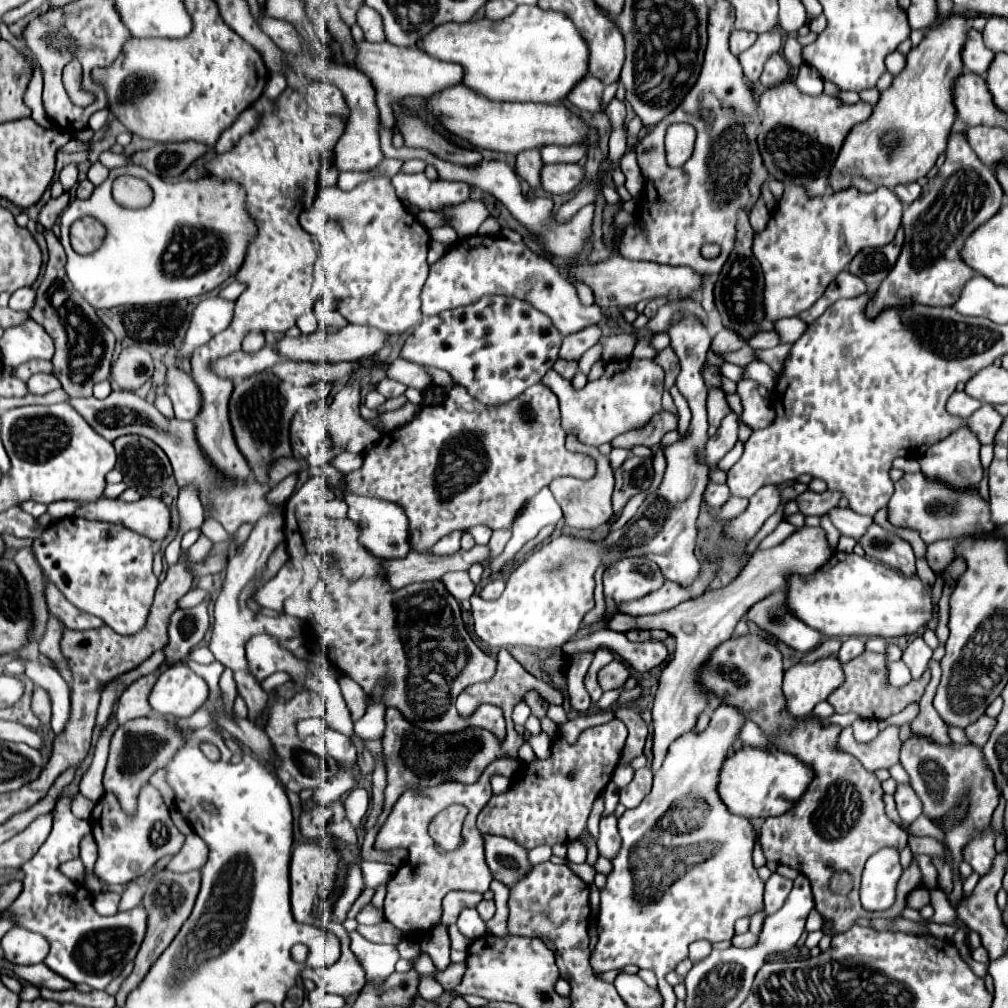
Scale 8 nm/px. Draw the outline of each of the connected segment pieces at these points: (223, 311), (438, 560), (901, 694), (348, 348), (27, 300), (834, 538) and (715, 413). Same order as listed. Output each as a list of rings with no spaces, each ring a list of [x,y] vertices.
[[[220,297],[202,299],[196,305],[188,333],[184,337],[184,343],[180,345],[178,355],[176,355],[178,367],[184,367],[184,361],[188,361],[200,345],[208,343],[216,333],[220,333],[222,329],[226,329],[230,325],[232,309],[234,309],[234,303],[220,299]]]
[[[476,545],[470,551],[458,551],[450,557],[436,555],[420,555],[410,551],[404,559],[388,559],[386,561],[386,579],[394,589],[406,587],[418,581],[440,579],[448,571],[468,571],[474,563],[484,563],[490,557],[490,549]]]
[[[864,651],[860,657],[844,663],[842,669],[844,669],[844,683],[830,693],[828,703],[834,707],[836,713],[858,713],[862,719],[876,719],[876,721],[882,721],[900,713],[910,701],[920,701],[931,679],[931,672],[927,669],[920,679],[912,679],[904,687],[894,687],[888,683],[884,675],[884,669],[886,669],[884,655],[872,653],[872,651]]]
[[[346,325],[344,329],[338,329],[334,333],[316,331],[312,335],[282,337],[276,341],[278,353],[282,353],[286,359],[312,361],[312,363],[340,363],[340,361],[366,359],[368,355],[376,355],[386,345],[388,345],[388,333],[376,331],[376,327],[366,327],[366,325]]]
[[[26,287],[26,289],[18,289],[18,291],[14,291],[12,293],[12,297],[10,297],[10,309],[14,309],[14,311],[30,311],[32,309],[32,305],[34,305],[34,289],[30,289],[30,287]]]
[[[822,517],[822,529],[826,531],[828,545],[830,545],[830,547],[836,547],[836,545],[838,545],[838,537],[840,537],[840,533],[838,533],[838,529],[830,523],[828,517]]]
[[[710,387],[708,389],[708,423],[718,427],[722,417],[730,411],[726,399],[724,399],[724,391],[718,389],[718,387]]]

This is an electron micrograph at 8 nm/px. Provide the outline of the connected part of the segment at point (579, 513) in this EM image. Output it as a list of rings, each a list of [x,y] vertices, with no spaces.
[[[566,435],[566,449],[568,451],[576,451],[576,453],[588,453],[596,459],[598,463],[598,475],[592,481],[580,481],[580,479],[572,479],[572,477],[556,477],[552,479],[552,483],[548,485],[550,493],[554,495],[554,499],[558,501],[558,505],[562,507],[562,517],[564,523],[568,527],[574,529],[596,529],[600,525],[604,525],[608,521],[608,517],[612,515],[612,491],[614,491],[614,477],[612,477],[612,465],[610,459],[606,455],[602,455],[598,451],[598,447],[588,447],[578,443],[576,435]]]

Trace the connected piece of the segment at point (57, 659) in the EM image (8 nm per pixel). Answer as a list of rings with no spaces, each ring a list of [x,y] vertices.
[[[50,615],[48,617],[48,627],[46,627],[46,633],[44,637],[40,639],[40,653],[46,655],[54,665],[56,669],[62,673],[62,677],[68,681],[68,685],[72,687],[72,671],[70,671],[70,665],[68,661],[64,659],[64,655],[60,653],[60,639],[62,639],[62,633],[64,633],[64,623]]]

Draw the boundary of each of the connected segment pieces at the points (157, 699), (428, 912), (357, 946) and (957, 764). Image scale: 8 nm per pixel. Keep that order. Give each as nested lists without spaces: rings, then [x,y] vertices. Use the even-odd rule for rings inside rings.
[[[186,661],[168,667],[156,681],[156,691],[150,693],[150,705],[160,715],[188,717],[208,699],[206,681],[196,675]]]
[[[498,759],[490,763],[482,777],[474,785],[460,785],[460,783],[444,783],[440,787],[424,789],[424,791],[406,791],[396,805],[392,807],[386,823],[382,825],[375,842],[377,850],[387,849],[408,849],[410,857],[408,863],[402,865],[394,879],[386,885],[388,893],[384,899],[384,917],[390,921],[396,929],[402,931],[406,939],[414,939],[414,933],[420,937],[432,927],[440,925],[442,919],[442,899],[448,891],[476,891],[476,893],[486,893],[492,881],[492,875],[488,871],[486,859],[484,859],[484,835],[476,827],[476,815],[488,803],[488,799],[494,795],[490,787],[490,777],[492,775],[504,775],[512,777],[518,771],[518,761],[512,759]],[[462,803],[470,809],[466,821],[464,821],[464,845],[458,851],[448,851],[448,853],[438,853],[434,847],[432,837],[428,835],[428,819],[432,819],[436,813],[442,809]]]
[[[350,931],[350,939],[352,939],[350,949],[354,951],[358,961],[366,969],[366,979],[374,983],[382,983],[388,977],[390,967],[394,967],[398,961],[398,947],[396,945],[376,945],[364,939],[356,931]]]
[[[910,737],[902,745],[900,763],[906,769],[906,773],[912,779],[912,789],[924,803],[924,813],[936,821],[940,815],[944,815],[960,795],[970,795],[970,811],[968,817],[956,825],[954,829],[946,831],[946,843],[954,855],[954,865],[962,861],[962,847],[978,833],[984,831],[984,827],[990,823],[994,807],[998,805],[998,791],[994,787],[994,775],[986,767],[986,759],[982,755],[982,749],[976,745],[952,745],[952,747],[940,747],[924,737]]]

